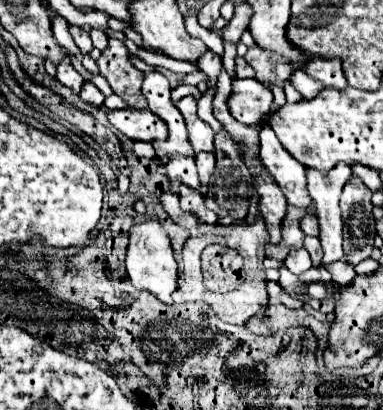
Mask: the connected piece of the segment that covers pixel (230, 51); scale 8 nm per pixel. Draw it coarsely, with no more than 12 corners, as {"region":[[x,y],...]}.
{"region":[[224,41],[224,69],[236,81],[236,43]]}

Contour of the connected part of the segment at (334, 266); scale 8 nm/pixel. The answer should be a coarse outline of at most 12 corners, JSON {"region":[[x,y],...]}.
{"region":[[343,261],[330,263],[326,269],[340,287],[356,277],[354,266]]}

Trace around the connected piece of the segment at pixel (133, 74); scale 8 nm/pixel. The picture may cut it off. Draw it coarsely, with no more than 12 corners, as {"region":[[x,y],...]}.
{"region":[[108,39],[96,63],[118,97],[146,109],[144,73],[122,41]]}

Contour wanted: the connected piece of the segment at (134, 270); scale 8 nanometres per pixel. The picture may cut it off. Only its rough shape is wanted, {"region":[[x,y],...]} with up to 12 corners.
{"region":[[160,219],[128,231],[136,289],[172,303],[178,265]]}

